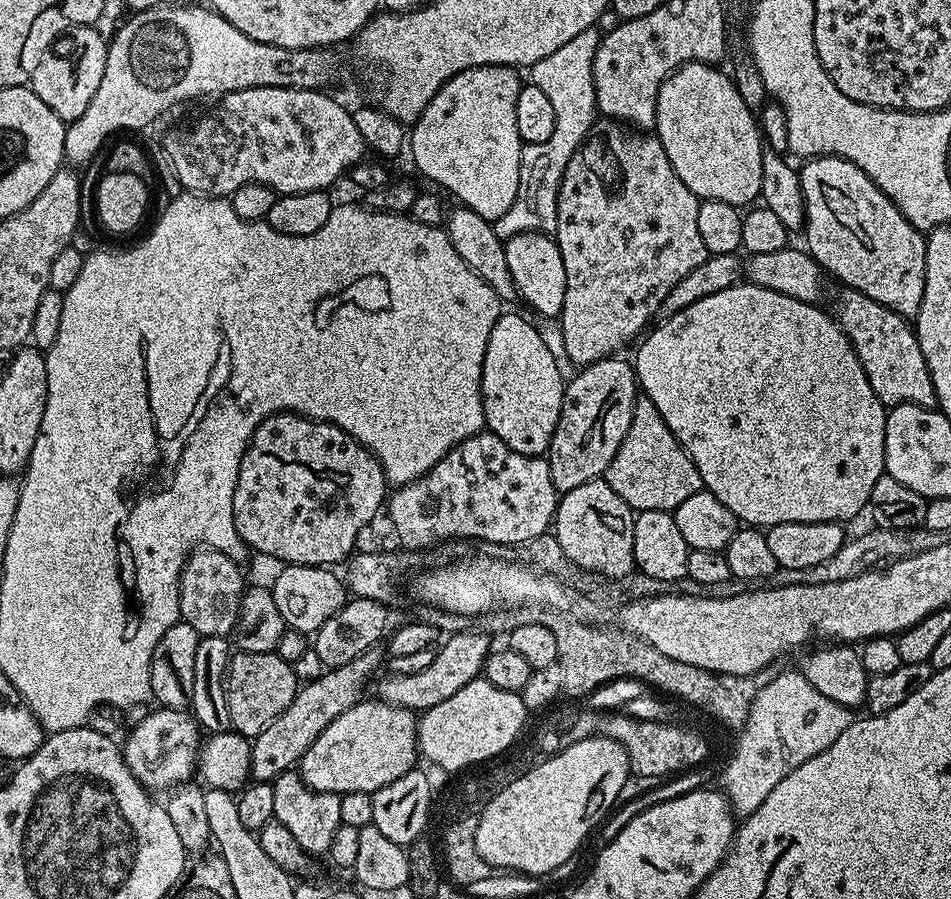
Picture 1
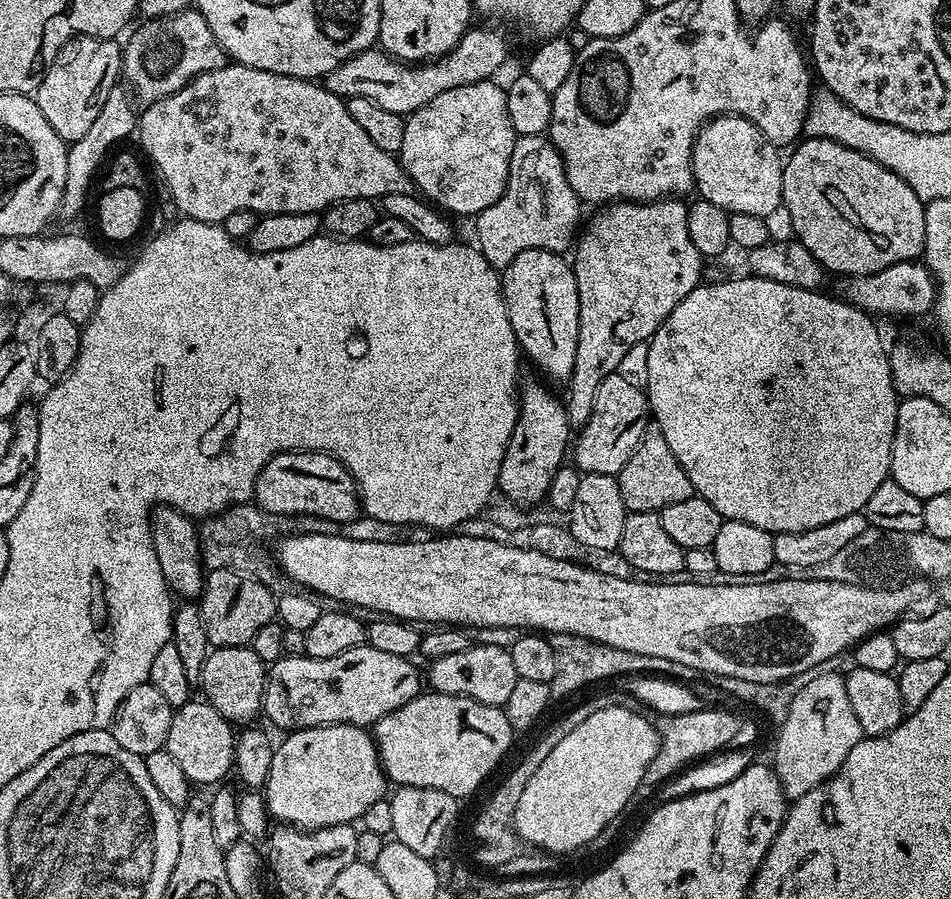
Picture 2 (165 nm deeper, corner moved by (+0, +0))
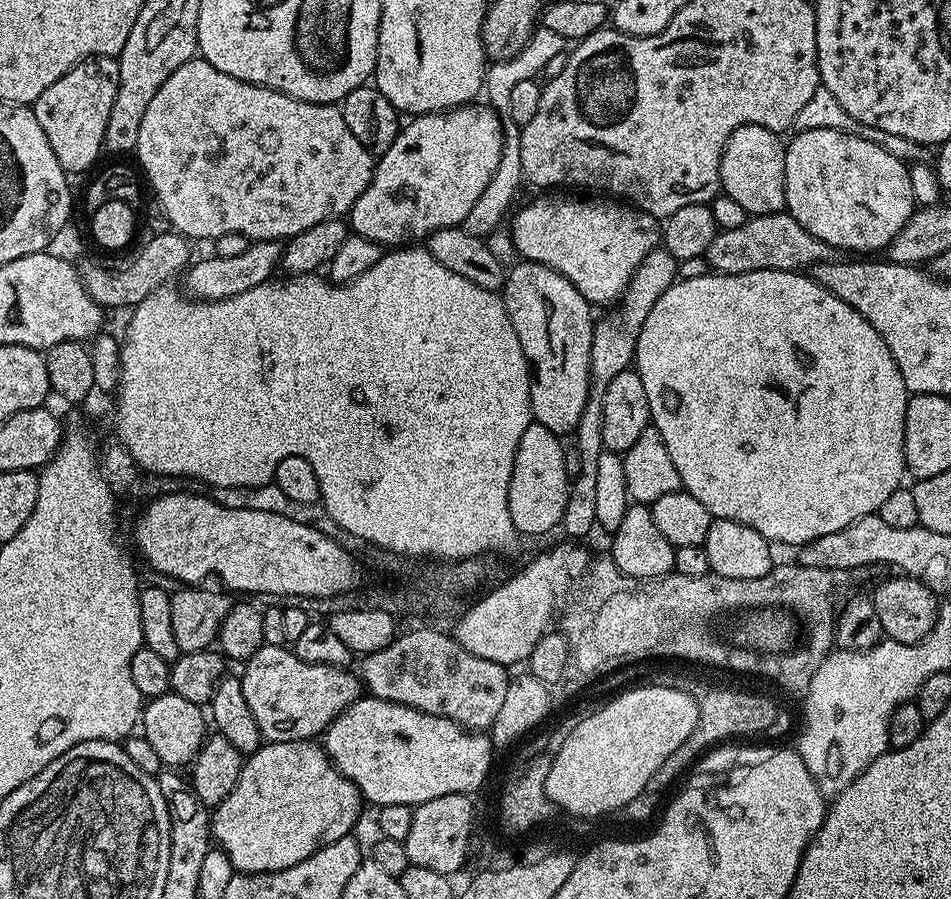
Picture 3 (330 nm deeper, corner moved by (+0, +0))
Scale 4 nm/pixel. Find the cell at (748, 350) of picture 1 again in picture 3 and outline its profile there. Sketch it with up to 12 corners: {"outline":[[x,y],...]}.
{"outline":[[803,271],[692,276],[634,370],[681,489],[799,546],[906,476],[910,393]]}

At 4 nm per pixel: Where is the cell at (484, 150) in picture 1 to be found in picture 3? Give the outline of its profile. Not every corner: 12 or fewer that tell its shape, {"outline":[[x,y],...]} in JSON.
{"outline":[[484,102],[409,119],[351,231],[404,246],[464,219],[494,178]]}

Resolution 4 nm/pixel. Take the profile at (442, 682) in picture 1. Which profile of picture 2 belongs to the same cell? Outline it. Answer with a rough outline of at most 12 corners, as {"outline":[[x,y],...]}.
{"outline":[[366,642],[283,655],[263,715],[285,733],[374,726],[421,695],[407,656]]}

